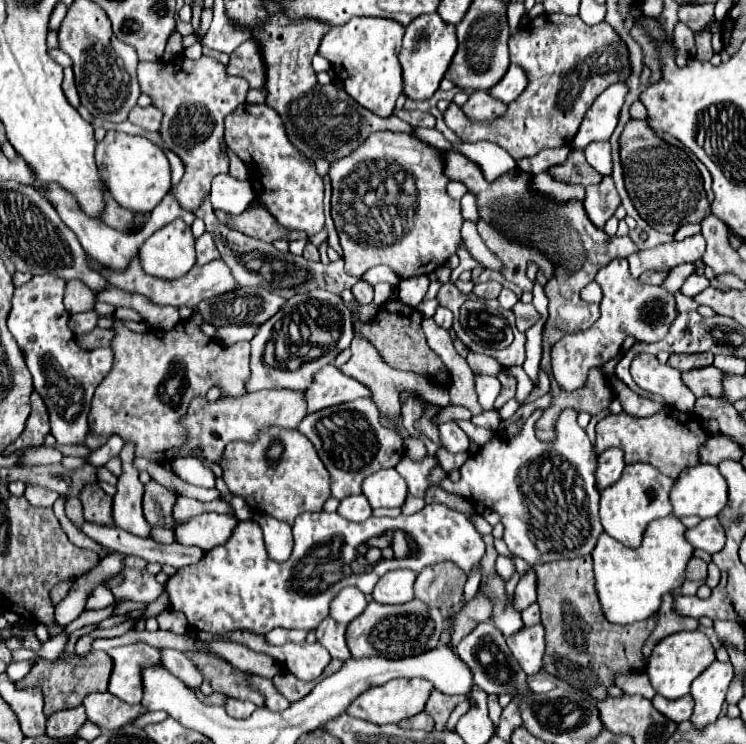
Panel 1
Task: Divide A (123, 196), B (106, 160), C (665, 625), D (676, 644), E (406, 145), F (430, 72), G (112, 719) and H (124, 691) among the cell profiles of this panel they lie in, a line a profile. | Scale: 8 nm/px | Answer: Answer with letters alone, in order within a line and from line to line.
A B
C
D
E
F
G
H

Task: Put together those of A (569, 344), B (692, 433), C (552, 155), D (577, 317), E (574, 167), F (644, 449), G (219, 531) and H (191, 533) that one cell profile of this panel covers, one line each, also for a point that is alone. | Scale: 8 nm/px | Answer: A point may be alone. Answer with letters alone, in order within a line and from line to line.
A
B F
C
D
E
G H

